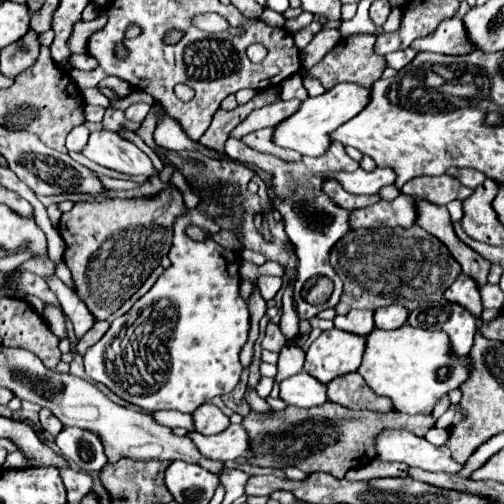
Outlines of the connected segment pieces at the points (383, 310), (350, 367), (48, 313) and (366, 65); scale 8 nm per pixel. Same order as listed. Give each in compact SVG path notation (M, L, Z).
M390 305L390 307L380 307L374 311L374 325L378 329L396 329L402 327L408 319L408 311L400 305Z
M340 329L324 331L308 349L304 371L328 385L332 379L352 373L362 363L364 337L344 333Z
M44 303L44 319L50 327L50 331L56 335L56 337L64 337L66 335L66 327L64 327L64 313L58 305L50 305L50 303Z
M354 35L350 39L342 39L322 61L318 61L312 69L308 69L308 77L320 79L326 89L332 89L336 83L356 83L360 87L370 87L380 79L384 71L384 57L374 53L374 37L372 35Z

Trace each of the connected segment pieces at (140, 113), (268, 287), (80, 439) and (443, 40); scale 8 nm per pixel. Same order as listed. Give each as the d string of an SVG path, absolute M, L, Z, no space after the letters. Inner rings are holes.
M134 103L134 105L128 107L124 113L126 113L126 119L136 121L136 123L142 123L148 111L150 111L150 105L148 105L148 103Z
M260 277L258 279L258 287L260 287L260 293L266 301L274 299L274 295L280 291L282 287L282 277Z
M64 425L64 429L54 437L54 443L60 447L64 457L74 461L80 469L88 473L100 471L106 465L104 447L100 445L100 439L86 429Z
M458 17L444 19L434 33L430 33L428 37L416 39L412 43L412 49L444 53L444 55L466 55L476 51L476 47L468 37L468 29L464 27L464 21L460 21Z

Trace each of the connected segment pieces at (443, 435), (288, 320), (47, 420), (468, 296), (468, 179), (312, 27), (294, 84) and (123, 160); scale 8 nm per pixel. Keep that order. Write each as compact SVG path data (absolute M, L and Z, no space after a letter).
M434 427L434 429L430 429L426 433L426 439L430 443L434 443L434 445L446 445L448 437L450 437L450 431L448 429L440 429L440 427Z
M294 281L289 284L284 292L282 299L283 315L279 324L280 330L287 339L292 339L299 332L299 318L293 308Z
M42 409L42 411L40 411L40 425L42 425L42 429L46 429L50 435L56 435L56 433L62 429L60 419L58 419L50 409Z
M460 275L460 277L450 285L450 289L446 289L444 297L446 297L448 301L458 303L458 305L462 305L464 309L468 309L474 317L480 317L480 313L482 313L480 291L478 291L478 285L470 281L470 277Z
M448 169L448 175L456 177L462 185L466 185L470 189L476 189L486 179L486 175L482 171L476 171L476 169Z
M313 20L308 27L305 27L293 36L296 47L300 50L304 49L311 42L314 35L322 29L323 25L319 21Z
M292 75L292 77L288 77L288 81L282 83L280 99L284 99L284 101L288 101L288 99L300 99L300 101L308 99L308 91L306 91L300 75Z
M102 129L102 131L90 133L90 139L82 149L82 155L86 155L90 161L102 167L108 167L120 173L148 175L148 177L156 175L148 155L142 149L138 149L132 141L120 137L114 131Z

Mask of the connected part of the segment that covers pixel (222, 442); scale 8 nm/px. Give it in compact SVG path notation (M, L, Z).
M230 425L218 435L202 435L202 433L188 433L194 441L198 451L212 459L212 461L234 461L236 457L250 457L248 451L248 435L242 425Z

